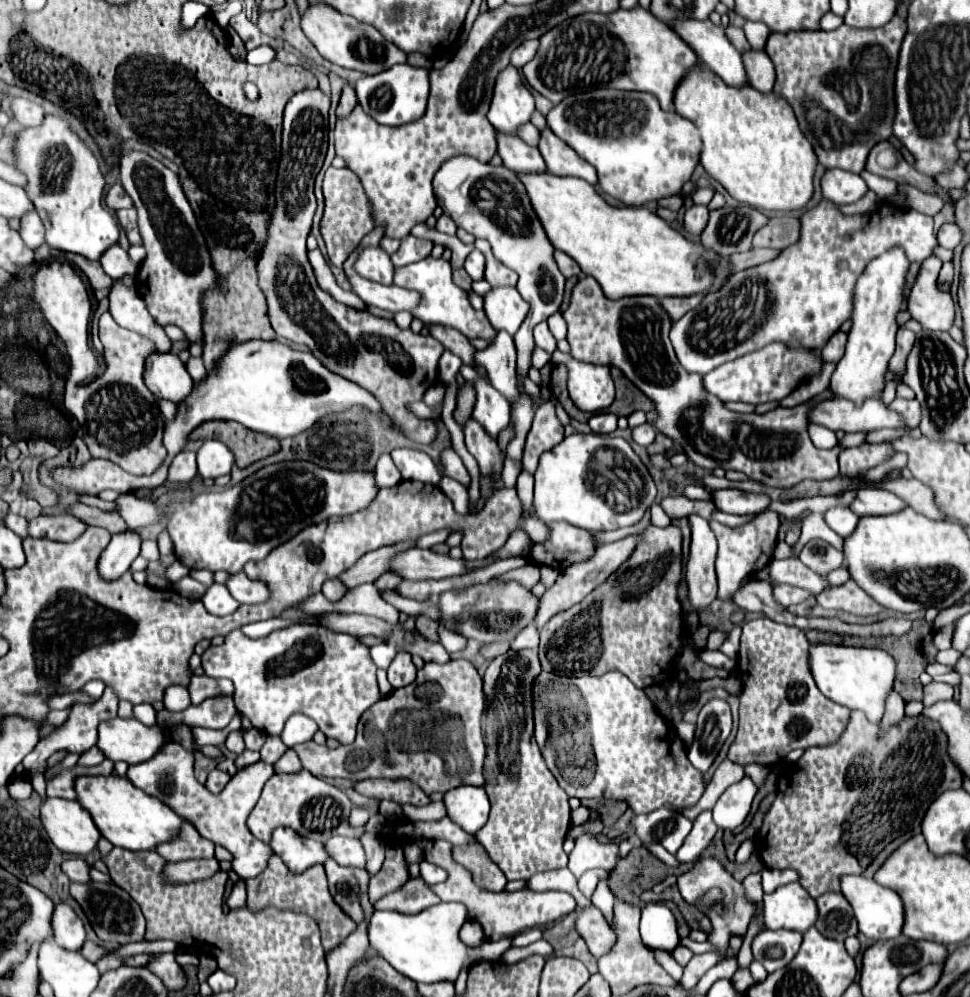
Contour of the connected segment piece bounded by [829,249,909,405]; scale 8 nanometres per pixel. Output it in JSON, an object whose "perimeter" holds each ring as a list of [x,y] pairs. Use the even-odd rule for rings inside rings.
{"perimeter":[[[891,249],[889,253],[873,259],[867,265],[865,273],[861,275],[855,289],[855,311],[851,317],[853,327],[849,331],[847,349],[829,381],[829,391],[835,397],[849,399],[855,405],[863,405],[865,399],[879,397],[879,393],[883,391],[887,363],[895,351],[895,333],[897,333],[895,315],[903,305],[903,287],[907,269],[909,261],[903,249]]]}

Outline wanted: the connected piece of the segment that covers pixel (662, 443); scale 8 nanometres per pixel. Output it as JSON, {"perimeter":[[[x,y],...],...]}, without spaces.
{"perimeter":[[[660,433],[656,435],[655,441],[648,446],[647,451],[650,455],[666,454],[669,450],[674,449],[674,442]]]}

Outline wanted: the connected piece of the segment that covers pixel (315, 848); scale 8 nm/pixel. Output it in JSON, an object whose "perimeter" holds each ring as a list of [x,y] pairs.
{"perimeter":[[[287,827],[275,829],[271,839],[271,849],[283,859],[283,863],[293,873],[301,873],[311,865],[325,863],[329,859],[329,853],[323,843],[305,839]]]}

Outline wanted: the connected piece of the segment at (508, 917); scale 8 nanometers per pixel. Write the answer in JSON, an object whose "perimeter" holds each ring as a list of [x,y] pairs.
{"perimeter":[[[427,841],[427,847],[425,847],[425,861],[433,863],[433,865],[439,865],[447,871],[447,881],[443,883],[437,883],[437,885],[429,885],[429,889],[441,897],[441,901],[461,901],[465,907],[467,907],[467,915],[469,919],[477,921],[483,931],[485,931],[485,937],[489,941],[497,941],[497,939],[503,939],[503,937],[513,937],[515,933],[523,931],[523,929],[533,929],[533,927],[539,927],[541,923],[551,923],[555,919],[559,919],[561,915],[567,915],[569,911],[573,911],[577,907],[575,899],[571,893],[567,891],[531,891],[531,889],[521,889],[521,891],[499,891],[499,893],[493,893],[493,891],[487,891],[487,889],[479,889],[471,877],[469,877],[469,871],[463,869],[459,863],[453,861],[451,857],[451,843],[447,841]]]}

